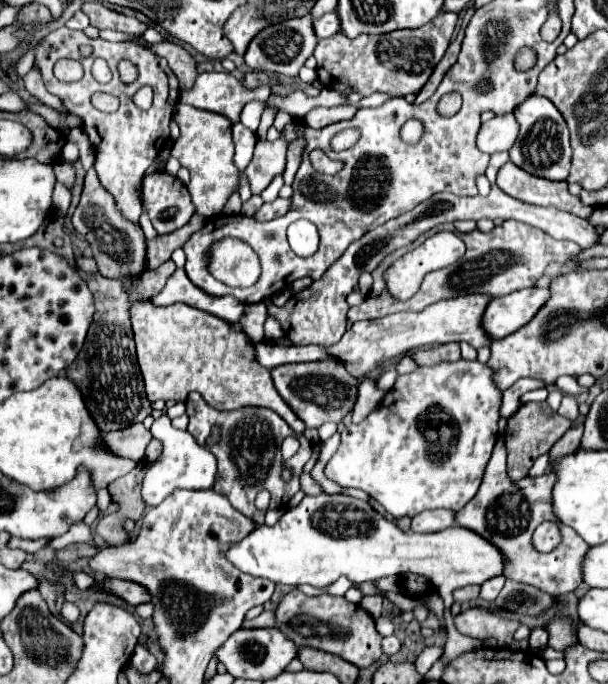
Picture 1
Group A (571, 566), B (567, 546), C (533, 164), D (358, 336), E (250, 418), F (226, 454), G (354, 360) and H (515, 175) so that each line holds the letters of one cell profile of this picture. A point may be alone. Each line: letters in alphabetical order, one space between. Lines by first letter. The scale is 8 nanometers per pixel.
A B
C
D G
E F
H

